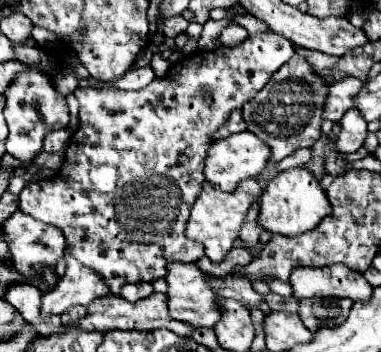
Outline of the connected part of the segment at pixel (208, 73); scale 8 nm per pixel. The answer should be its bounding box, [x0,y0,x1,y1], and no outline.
[20,31,294,295]

